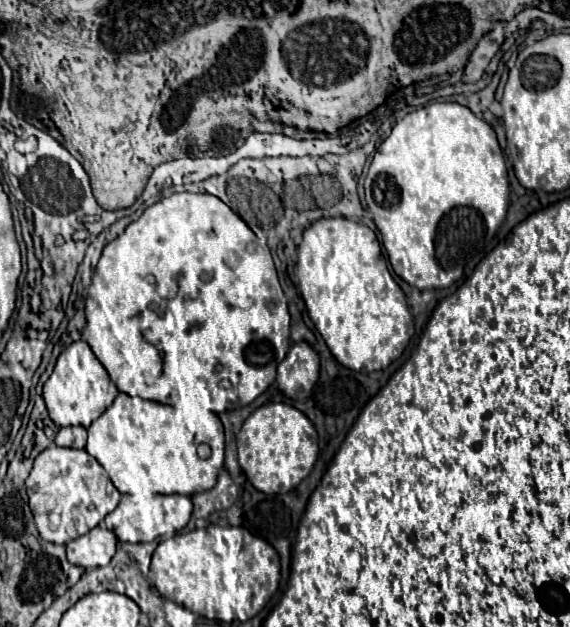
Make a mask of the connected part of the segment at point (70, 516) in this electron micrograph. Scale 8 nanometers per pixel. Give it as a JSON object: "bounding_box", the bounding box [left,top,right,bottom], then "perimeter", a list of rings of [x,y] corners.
{"bounding_box":[26,445,120,545],"perimeter":[[[50,445],[34,459],[26,487],[40,537],[56,545],[66,545],[88,533],[120,503],[120,493],[112,485],[106,469],[84,449],[78,451]]]}

